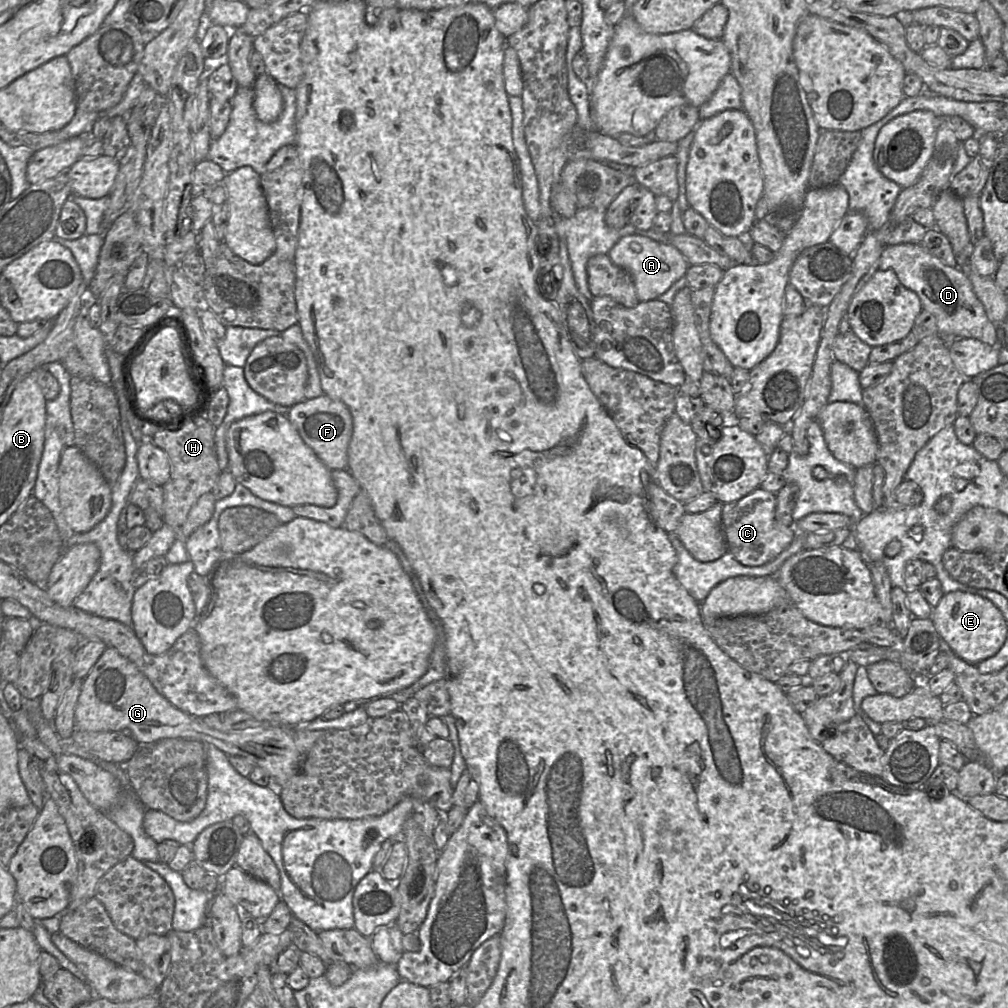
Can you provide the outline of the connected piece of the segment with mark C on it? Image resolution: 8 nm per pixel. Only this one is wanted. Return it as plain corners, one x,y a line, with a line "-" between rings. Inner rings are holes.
756,488
736,502
723,503
722,528
727,549
745,566
766,564
784,551
794,540
796,529
775,519
776,494

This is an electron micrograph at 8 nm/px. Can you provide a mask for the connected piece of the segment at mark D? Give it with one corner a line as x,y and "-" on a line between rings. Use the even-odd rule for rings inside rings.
921,244
888,245
882,252
880,270
893,270
900,282
920,298
924,310
934,315
938,334
946,339
974,338
990,346
998,345
997,325
991,322
977,298
967,275
927,252

